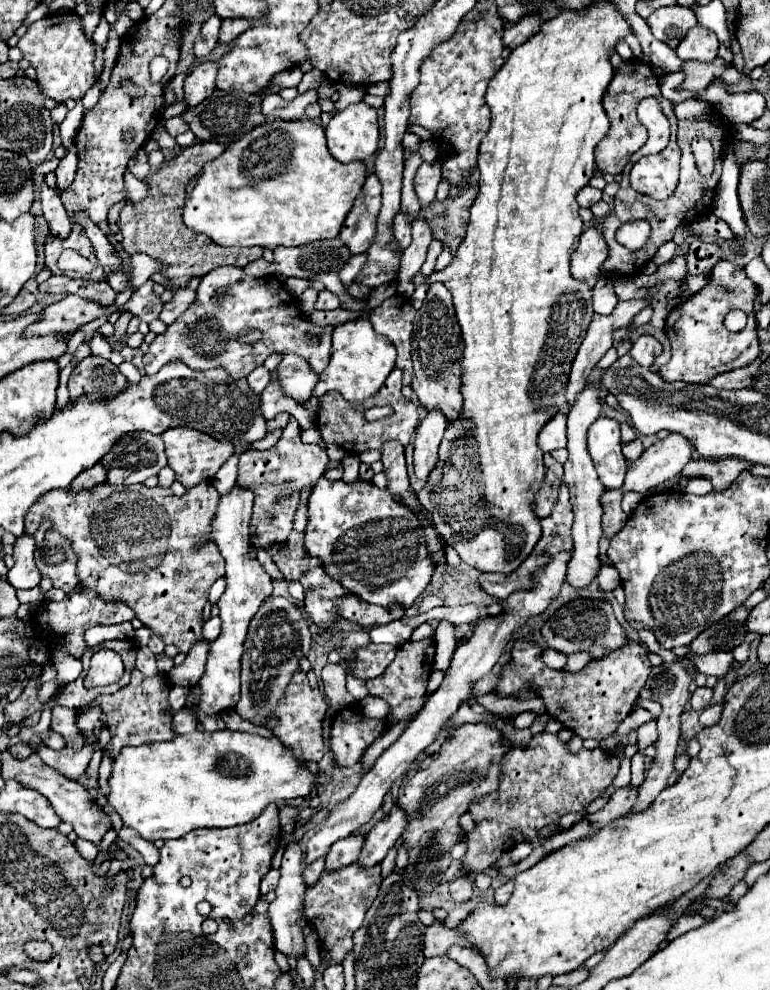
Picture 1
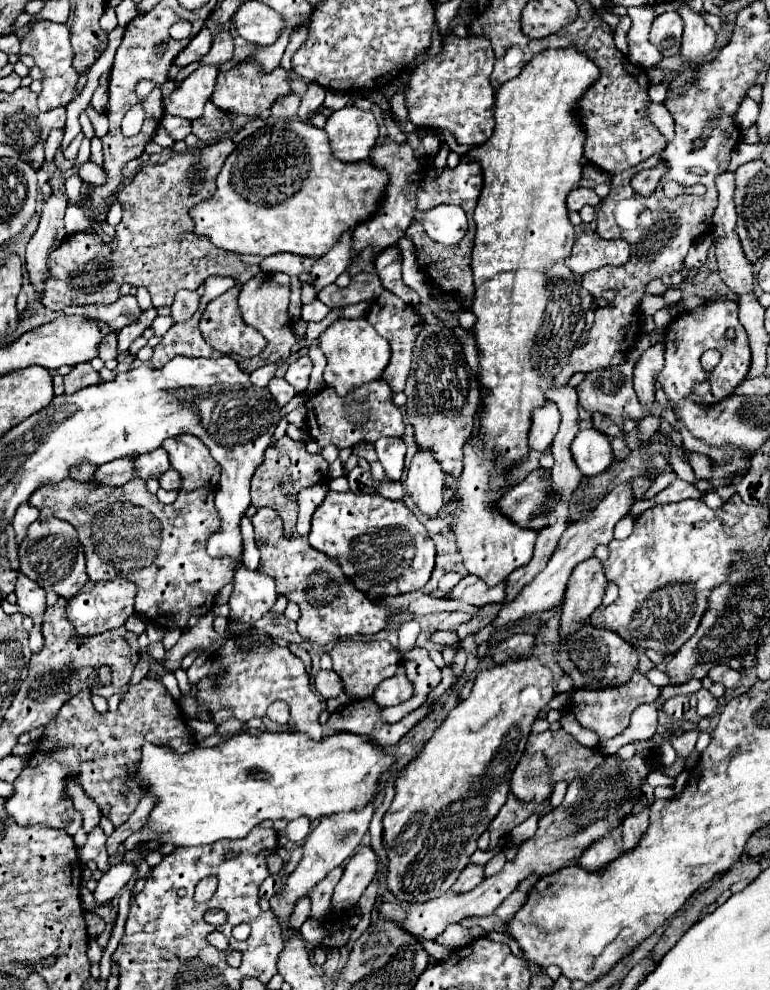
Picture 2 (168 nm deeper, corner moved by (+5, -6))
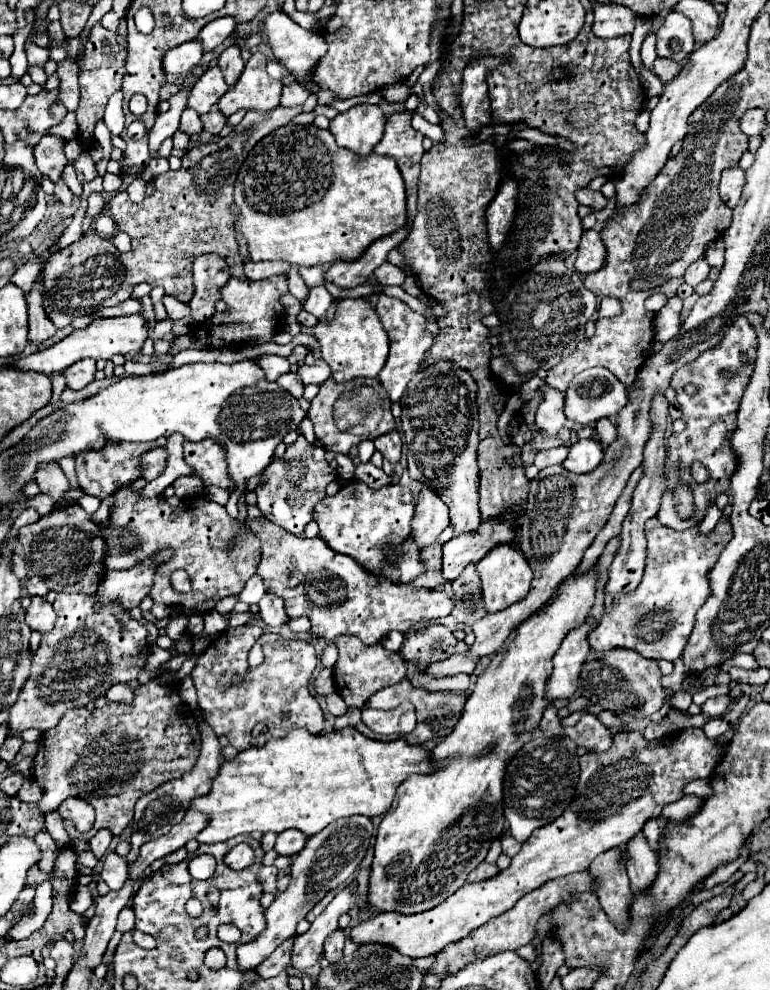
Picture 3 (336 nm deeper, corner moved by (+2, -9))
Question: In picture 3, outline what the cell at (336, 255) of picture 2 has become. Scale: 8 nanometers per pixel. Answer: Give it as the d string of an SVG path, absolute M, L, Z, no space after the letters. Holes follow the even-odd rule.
M322 284L318 288L310 288L310 294L308 294L306 302L304 302L304 310L314 314L316 318L322 318L326 314L326 310L330 308L330 304L332 304L332 296Z

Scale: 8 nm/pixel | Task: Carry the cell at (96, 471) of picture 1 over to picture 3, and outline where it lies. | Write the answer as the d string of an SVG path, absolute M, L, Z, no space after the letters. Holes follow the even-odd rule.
M166 448L150 450L142 456L142 478L154 480L166 468Z

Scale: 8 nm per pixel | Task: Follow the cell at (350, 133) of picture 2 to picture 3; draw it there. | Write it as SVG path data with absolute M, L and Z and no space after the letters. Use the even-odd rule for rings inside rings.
M358 104L330 120L330 132L334 134L338 146L348 148L354 154L368 156L382 140L384 124L386 118L378 106Z

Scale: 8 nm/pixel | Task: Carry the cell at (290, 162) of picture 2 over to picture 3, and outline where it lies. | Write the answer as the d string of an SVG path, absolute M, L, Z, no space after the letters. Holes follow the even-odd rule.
M286 124L278 130L274 130L272 134L268 134L266 138L262 138L254 150L248 154L248 158L244 160L238 178L236 178L236 190L234 190L234 202L240 206L240 216L236 220L236 230L240 230L244 234L244 238L248 240L248 252L250 258L254 262L260 260L284 260L292 266L318 266L318 264L334 264L338 260L354 260L358 254L362 254L362 250L366 250L366 246L370 246L370 242L376 242L378 238L384 238L386 234L394 234L398 230L402 230L402 226L408 226L408 218L406 218L406 192L404 192L404 180L402 174L394 162L394 158L390 156L380 156L380 154L370 154L366 158L358 158L354 154L350 154L350 150L340 148L334 142L334 136L330 134L330 130L320 130L314 124L310 126L296 126L296 124Z

